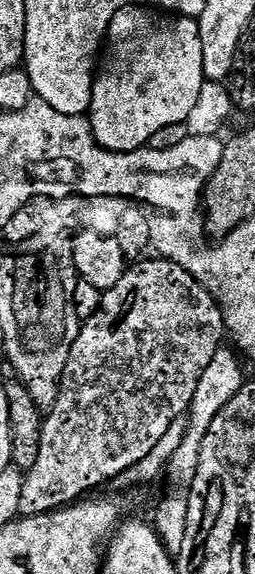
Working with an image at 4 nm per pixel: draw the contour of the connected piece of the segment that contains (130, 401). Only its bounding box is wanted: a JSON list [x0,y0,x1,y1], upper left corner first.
[19,259,226,517]

